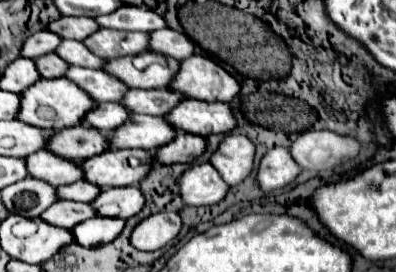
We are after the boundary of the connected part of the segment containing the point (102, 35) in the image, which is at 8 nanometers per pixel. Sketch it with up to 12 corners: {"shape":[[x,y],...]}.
{"shape":[[99,30],[83,42],[95,56],[137,56],[149,34]]}

